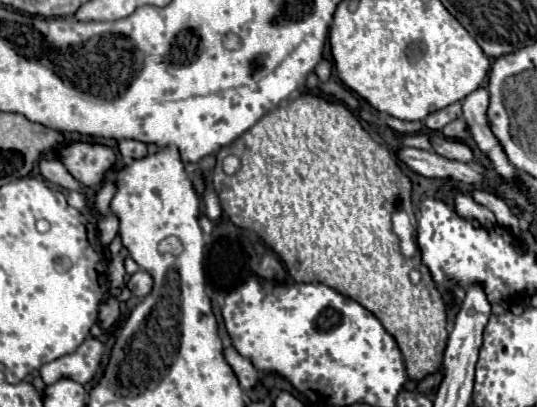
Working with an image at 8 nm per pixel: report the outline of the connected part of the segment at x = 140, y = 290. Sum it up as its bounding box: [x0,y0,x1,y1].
[126,271,152,299]

